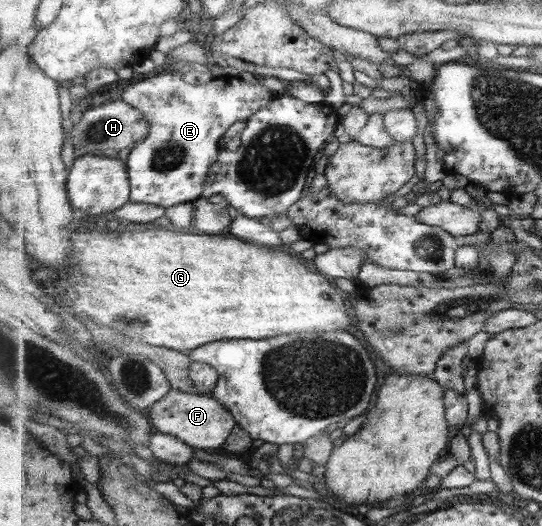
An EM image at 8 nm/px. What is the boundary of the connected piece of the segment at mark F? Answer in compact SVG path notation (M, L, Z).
M171 389L161 401L151 405L148 413L153 421L153 427L157 430L156 433L177 436L177 439L183 440L191 447L205 451L223 448L237 425L232 412L217 398L176 389Z

